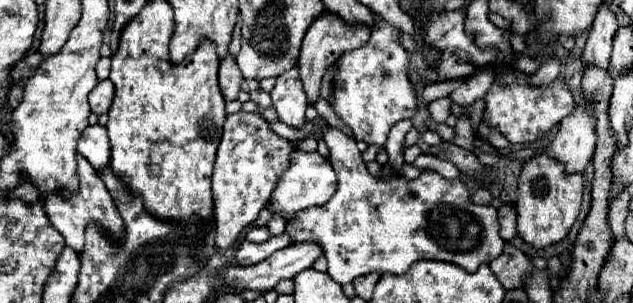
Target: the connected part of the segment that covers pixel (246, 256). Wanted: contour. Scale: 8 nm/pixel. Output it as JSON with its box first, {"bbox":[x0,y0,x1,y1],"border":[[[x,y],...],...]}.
{"bbox":[234,233,290,265],"border":[[[284,233],[278,237],[270,237],[266,243],[260,243],[260,245],[244,241],[240,245],[240,249],[234,253],[234,261],[236,261],[236,265],[254,265],[254,263],[260,263],[266,257],[270,257],[274,251],[284,249],[288,245],[290,245],[290,237],[286,237]]]}

